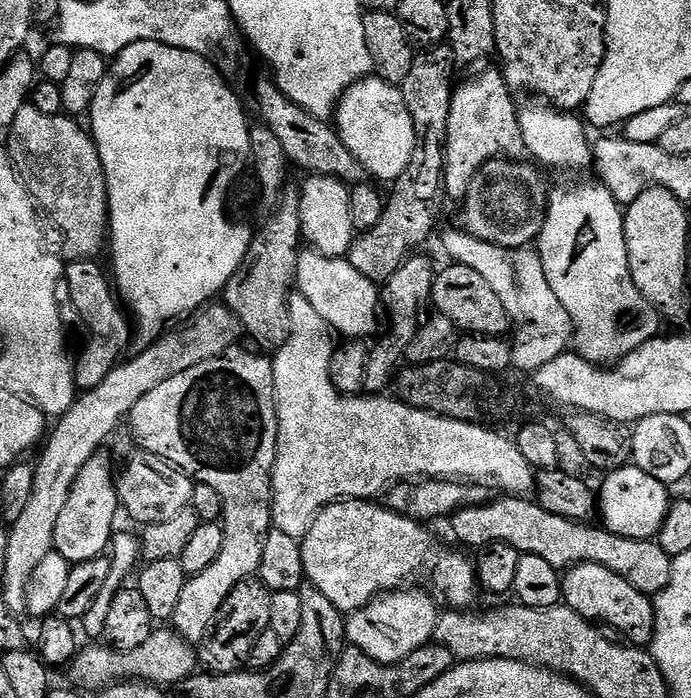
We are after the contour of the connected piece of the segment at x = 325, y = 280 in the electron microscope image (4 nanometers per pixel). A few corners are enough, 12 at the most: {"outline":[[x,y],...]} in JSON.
{"outline":[[313,248],[295,287],[337,335],[375,330],[379,287]]}

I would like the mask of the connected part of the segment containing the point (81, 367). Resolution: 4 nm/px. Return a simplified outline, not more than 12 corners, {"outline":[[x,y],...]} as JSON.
{"outline":[[95,259],[66,268],[88,327],[76,387],[99,386],[130,344],[129,317]]}

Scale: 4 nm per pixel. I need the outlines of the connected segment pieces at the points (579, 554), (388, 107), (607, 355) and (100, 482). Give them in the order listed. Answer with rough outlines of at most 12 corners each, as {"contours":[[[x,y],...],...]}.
{"contours":[[[504,494],[453,512],[465,549],[594,562],[653,598],[673,557]],[[352,84],[334,127],[365,173],[395,182],[418,141],[403,91]],[[605,184],[555,185],[542,270],[575,351],[611,366],[654,335]],[[92,456],[54,530],[75,565],[109,551],[121,511],[113,461]]]}

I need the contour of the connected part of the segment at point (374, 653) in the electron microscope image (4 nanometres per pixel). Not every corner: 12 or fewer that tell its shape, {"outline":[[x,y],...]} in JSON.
{"outline":[[405,586],[347,617],[351,647],[393,664],[435,637],[437,597]]}

